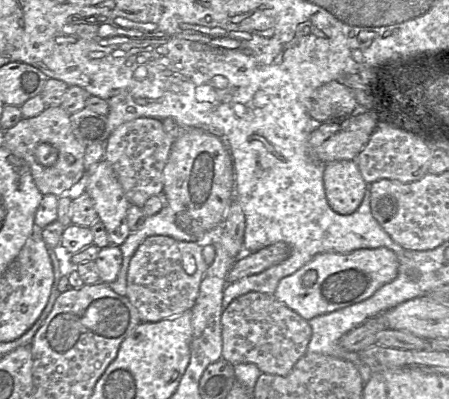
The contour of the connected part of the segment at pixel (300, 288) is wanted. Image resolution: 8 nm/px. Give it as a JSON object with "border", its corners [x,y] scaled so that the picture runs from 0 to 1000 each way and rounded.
{"border":[[[860,619],[797,624],[780,634],[715,634],[619,709],[610,742],[673,797],[695,797],[775,769],[826,744],[886,689],[884,639]]]}

